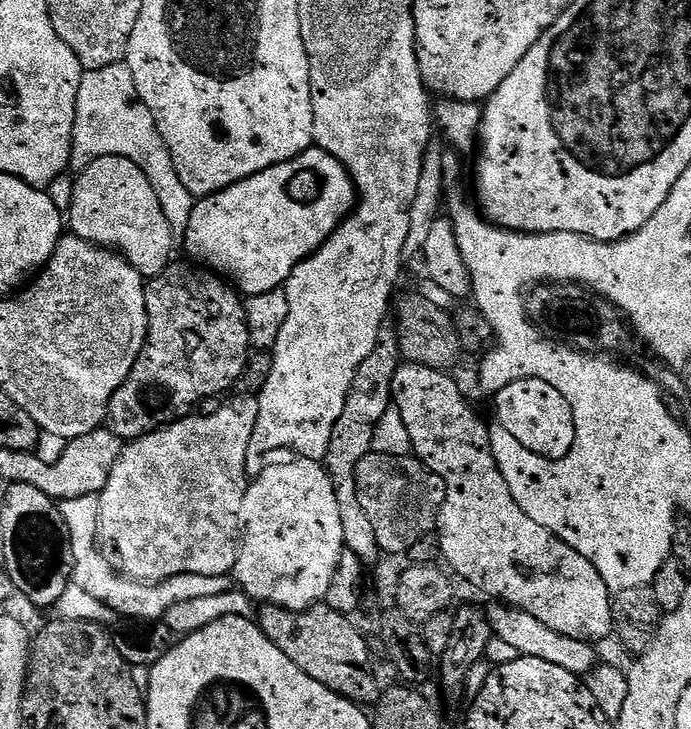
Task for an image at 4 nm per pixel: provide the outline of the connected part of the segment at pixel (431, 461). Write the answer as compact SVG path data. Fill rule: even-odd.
M404 362L394 374L392 383L392 403L406 422L416 459L442 477L446 486L446 498L436 523L443 563L478 591L493 596L493 601L534 614L542 626L550 626L550 630L558 630L558 634L566 634L566 638L597 642L613 635L614 596L606 582L602 582L602 574L598 574L598 570L594 570L578 550L559 540L553 532L546 530L546 526L538 526L538 522L534 522L534 518L514 502L506 478L502 478L502 470L498 470L498 462L494 462L490 450L489 425L484 424L483 418L468 405L467 398L448 375L447 371L439 368Z

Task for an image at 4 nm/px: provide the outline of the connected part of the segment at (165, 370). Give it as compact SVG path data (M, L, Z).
M173 262L162 274L151 277L146 284L148 337L142 354L134 362L134 370L118 386L108 403L106 428L123 442L131 442L155 432L157 428L176 423L193 415L199 400L235 389L246 366L252 343L246 326L246 310L241 293L217 273L191 263Z

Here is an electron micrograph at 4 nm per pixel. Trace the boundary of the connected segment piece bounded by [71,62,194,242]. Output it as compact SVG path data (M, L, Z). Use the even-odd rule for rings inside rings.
M124 62L84 72L78 86L71 167L83 170L90 162L111 156L130 158L130 162L150 178L150 186L154 186L154 194L158 194L158 202L162 202L166 222L170 222L173 241L183 241L190 226L194 197L182 186L182 178L178 178L178 170L174 170L174 158L170 158L170 150L162 134L158 134L152 109L142 102L138 86L134 86L134 74L130 74Z

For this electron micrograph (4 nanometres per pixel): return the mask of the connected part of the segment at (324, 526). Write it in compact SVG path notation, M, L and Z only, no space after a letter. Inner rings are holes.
M288 458L285 464L269 463L249 483L244 499L242 543L236 556L234 580L239 591L245 592L253 602L264 606L273 604L295 612L316 607L323 601L326 590L330 590L334 570L338 570L338 558L345 551L338 498L323 463L303 458Z

